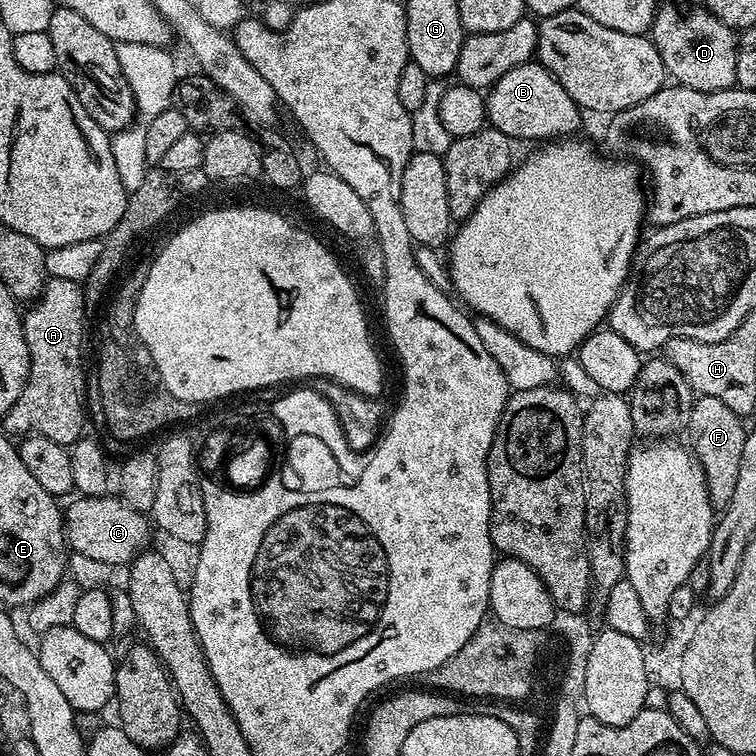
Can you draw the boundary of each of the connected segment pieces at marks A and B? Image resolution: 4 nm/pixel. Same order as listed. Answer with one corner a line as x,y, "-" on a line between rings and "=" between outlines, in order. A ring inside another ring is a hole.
51,278
45,283
44,289
40,291
39,296
31,301
29,312
23,313
24,337
28,343
28,353
30,354
30,366
28,367
28,377
24,383
22,394
18,394
18,398
14,402
14,406
10,406
8,413
2,417
4,424
3,431
12,438
23,438
29,434
34,436
45,436
50,438
50,442
58,442
65,446
71,446
85,435
84,432
84,368
80,363
84,360
84,315
86,309
84,307
84,290
79,280
67,280
66,278
=
529,62
522,66
514,66
514,70
509,70
507,74
502,74
498,82
494,82
486,92
486,103
488,105
487,123
491,127
502,130
512,141
536,140
535,142
546,142
555,138
568,138
572,131
580,124
582,109
576,105
574,98
562,90
562,86
551,76
538,62

